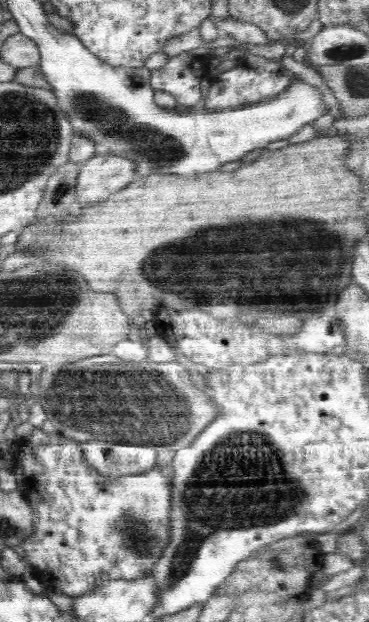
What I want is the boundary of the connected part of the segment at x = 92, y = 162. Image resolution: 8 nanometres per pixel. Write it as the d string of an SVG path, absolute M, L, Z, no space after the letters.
M111 153L85 160L76 180L76 203L80 209L106 201L112 193L124 189L137 173L134 162Z

